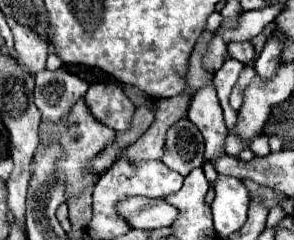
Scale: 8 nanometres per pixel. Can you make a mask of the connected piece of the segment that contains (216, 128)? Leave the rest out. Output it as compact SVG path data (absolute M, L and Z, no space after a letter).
M208 83L196 91L196 95L190 101L188 119L200 129L200 133L204 137L204 143L206 143L204 159L208 163L214 163L218 157L222 157L226 153L224 141L228 137L228 127L224 125L222 107L218 103L216 89L212 83Z

